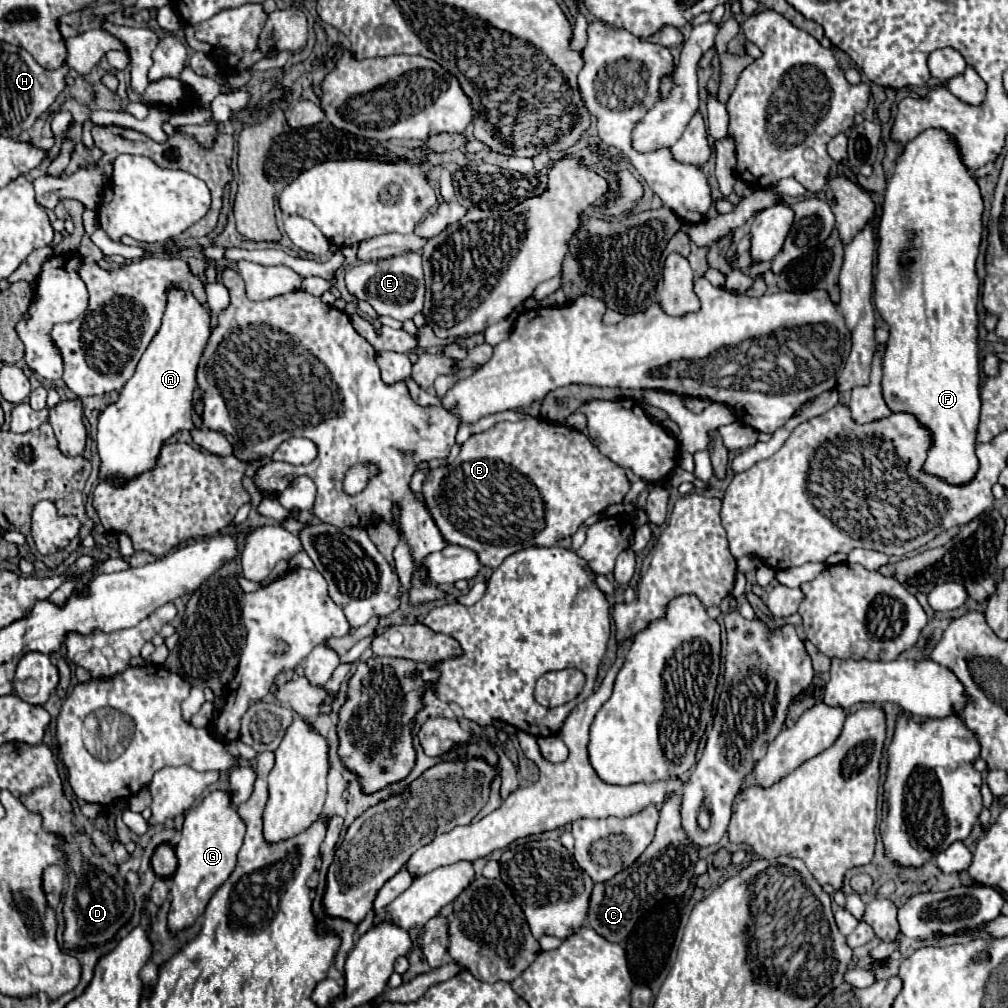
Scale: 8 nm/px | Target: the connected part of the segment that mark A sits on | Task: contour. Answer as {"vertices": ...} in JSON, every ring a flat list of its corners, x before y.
{"vertices":[[169,289,163,325,143,353,135,375,121,389,119,399,99,415,97,451,101,459,99,481,121,487,155,467,163,443,177,431,191,431,191,397,197,387,195,371,209,341,209,309,191,293]]}

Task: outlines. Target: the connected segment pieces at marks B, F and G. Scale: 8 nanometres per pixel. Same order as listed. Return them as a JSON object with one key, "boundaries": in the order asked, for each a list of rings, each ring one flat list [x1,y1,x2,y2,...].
{"boundaries":[[[529,417,517,423,499,421,487,431,471,435,461,445,453,463,427,471,421,495,449,545,467,547,477,553,481,565,497,569,511,553,531,545,551,547,559,539,571,537,585,519,603,513,613,503,621,503,629,487,625,469,601,455,587,435,567,425,553,425,541,417]],[[929,129,923,131,919,137,915,137,913,141,909,141,905,145,905,151,899,155,897,163,895,163,895,173,891,177,891,181,887,183,887,193,885,193,885,201,883,201,883,215,879,221,879,257,877,257,877,275,875,275,875,307,881,315,881,319,887,323,889,327,889,341,883,353,883,399,887,403,887,407,895,413,895,411,907,411,909,415,915,415,915,419,919,419,919,423,923,423,923,427,927,427,927,431,931,431,931,447,927,451,927,459,923,463,923,471,927,471,927,475,935,475,939,479,943,479,945,483,951,485,963,485,963,483,971,483,971,479,975,477,977,469,979,469,979,461,975,455,975,437,977,437,977,425,979,425,979,411,981,411,981,397,979,397,979,389,981,389,981,367,979,367,979,317,977,317,977,299,979,299,979,279,975,275,975,259,979,255,979,243,981,243,981,231,983,231,983,223,981,223,981,213,983,213,983,199,979,193,979,187,973,179,973,175,967,171,967,167,961,163,959,151,955,141,941,129]],[[213,791,199,805,187,811,181,829,181,839,175,845,177,871,171,879,171,909,169,909,169,929,179,931,195,923,203,915,213,893,227,881,237,863,237,853,243,845,245,823,237,809,231,805,229,791]]]}

